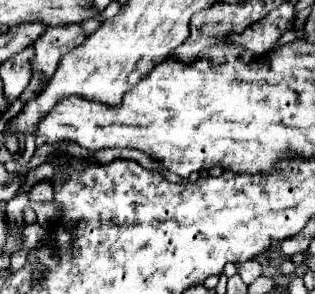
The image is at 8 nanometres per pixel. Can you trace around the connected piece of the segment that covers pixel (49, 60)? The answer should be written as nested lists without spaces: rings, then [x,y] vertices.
[[[67,24],[67,26],[57,26],[57,28],[47,28],[45,34],[41,34],[33,42],[35,56],[31,60],[33,72],[41,72],[47,78],[53,76],[53,70],[57,68],[61,56],[75,46],[83,44],[87,34],[83,32],[81,24]]]

